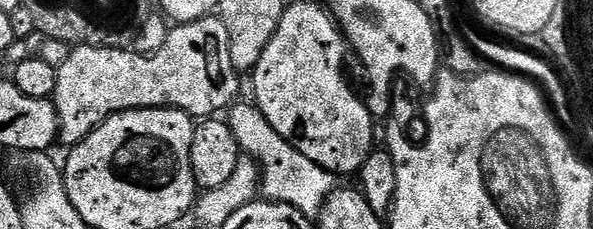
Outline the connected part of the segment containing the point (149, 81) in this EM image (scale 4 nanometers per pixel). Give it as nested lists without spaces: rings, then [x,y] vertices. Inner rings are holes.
[[[217,16],[200,18],[194,22],[183,22],[174,25],[172,29],[168,31],[166,42],[153,54],[137,54],[134,53],[132,49],[116,50],[113,47],[99,46],[78,46],[70,49],[67,60],[57,70],[57,83],[55,84],[55,92],[51,99],[55,104],[57,115],[59,116],[59,128],[61,129],[59,135],[60,145],[62,147],[65,145],[65,148],[78,146],[96,126],[101,126],[112,114],[122,114],[125,110],[181,110],[194,120],[208,120],[214,116],[220,115],[222,112],[228,111],[230,107],[238,101],[237,93],[241,90],[241,82],[237,78],[240,78],[239,71],[231,64],[231,40],[227,36],[227,28],[221,23],[220,17]]]

